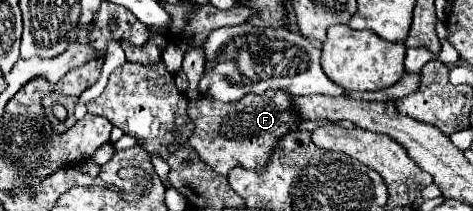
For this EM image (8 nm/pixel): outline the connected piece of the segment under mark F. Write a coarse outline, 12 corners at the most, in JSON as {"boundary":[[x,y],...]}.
{"boundary":[[293,95],[189,103],[189,145],[225,177],[265,169],[301,123]]}

